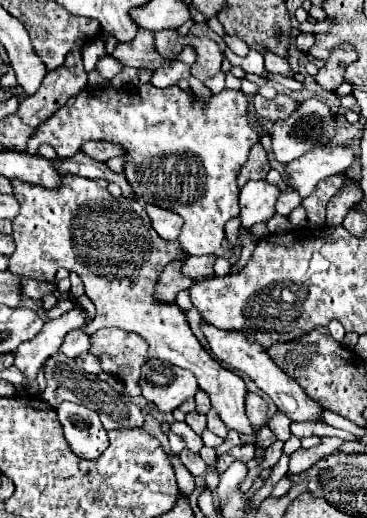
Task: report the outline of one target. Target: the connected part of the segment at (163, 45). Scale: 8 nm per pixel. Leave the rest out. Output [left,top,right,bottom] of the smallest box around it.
[153,30,175,60]

